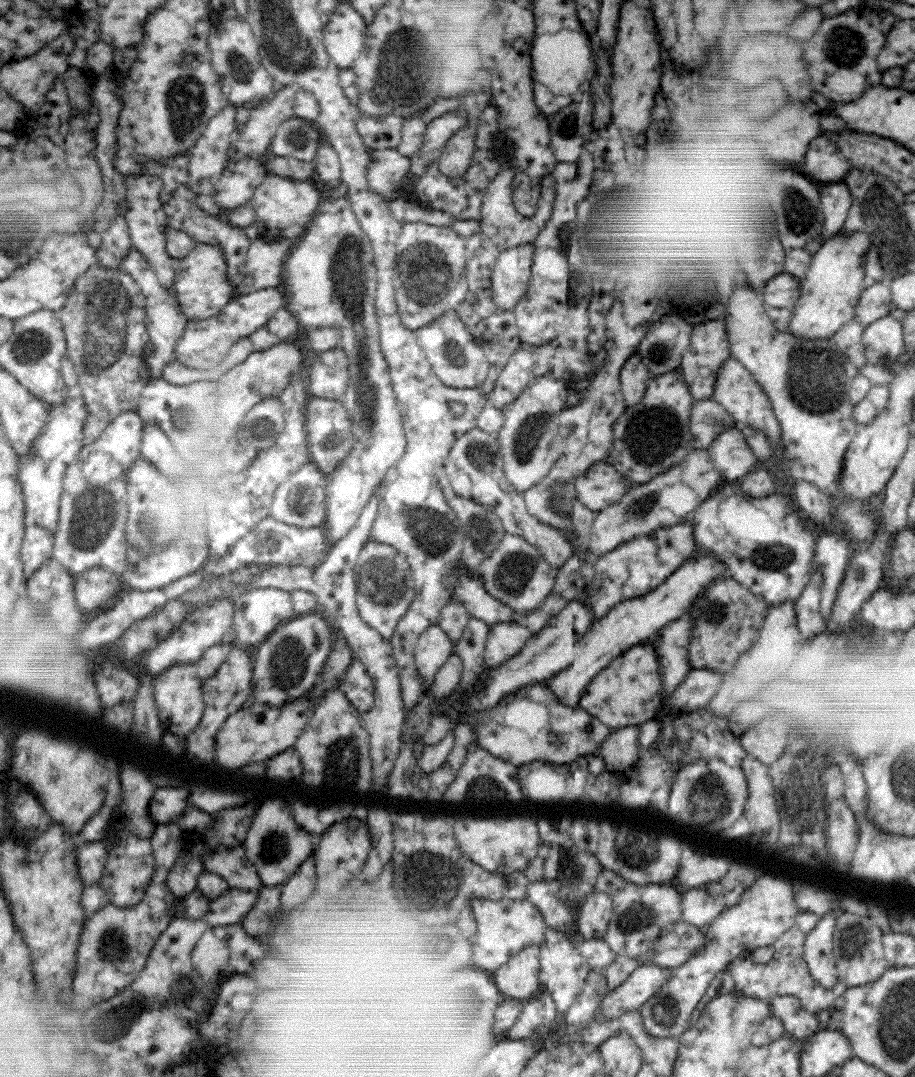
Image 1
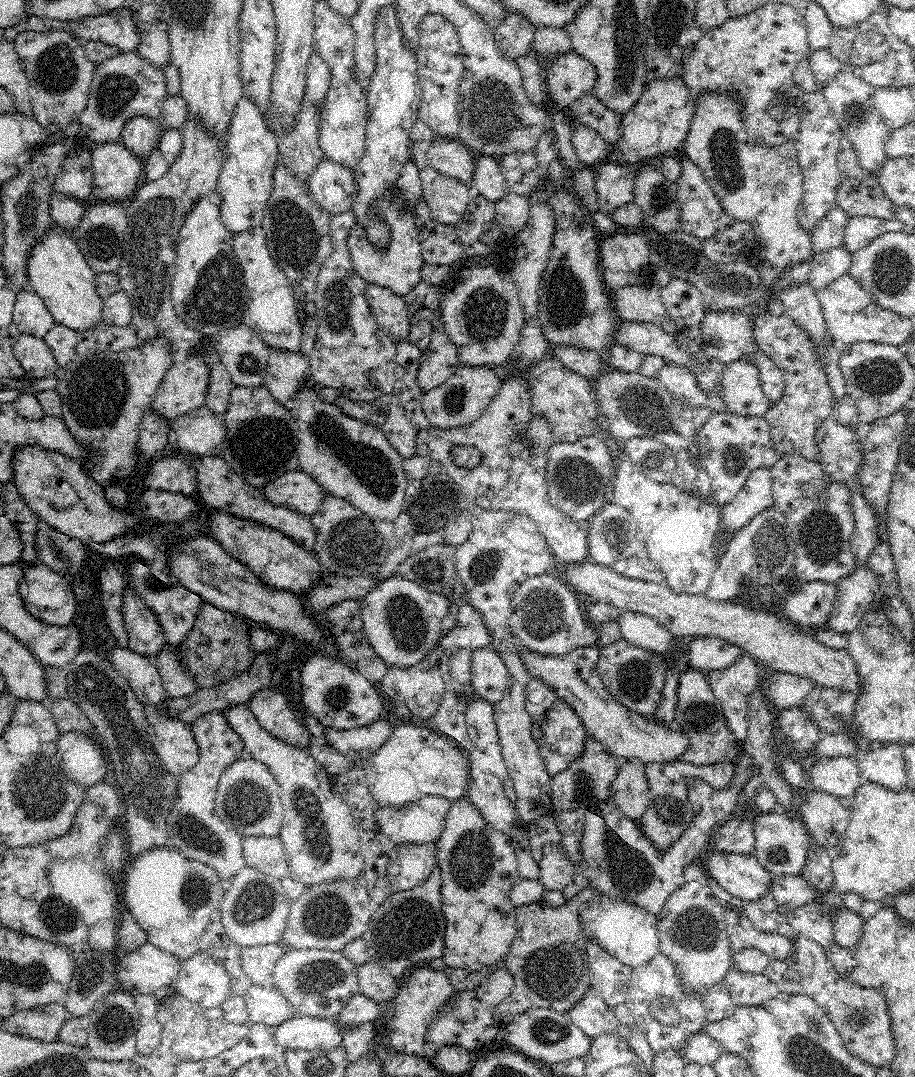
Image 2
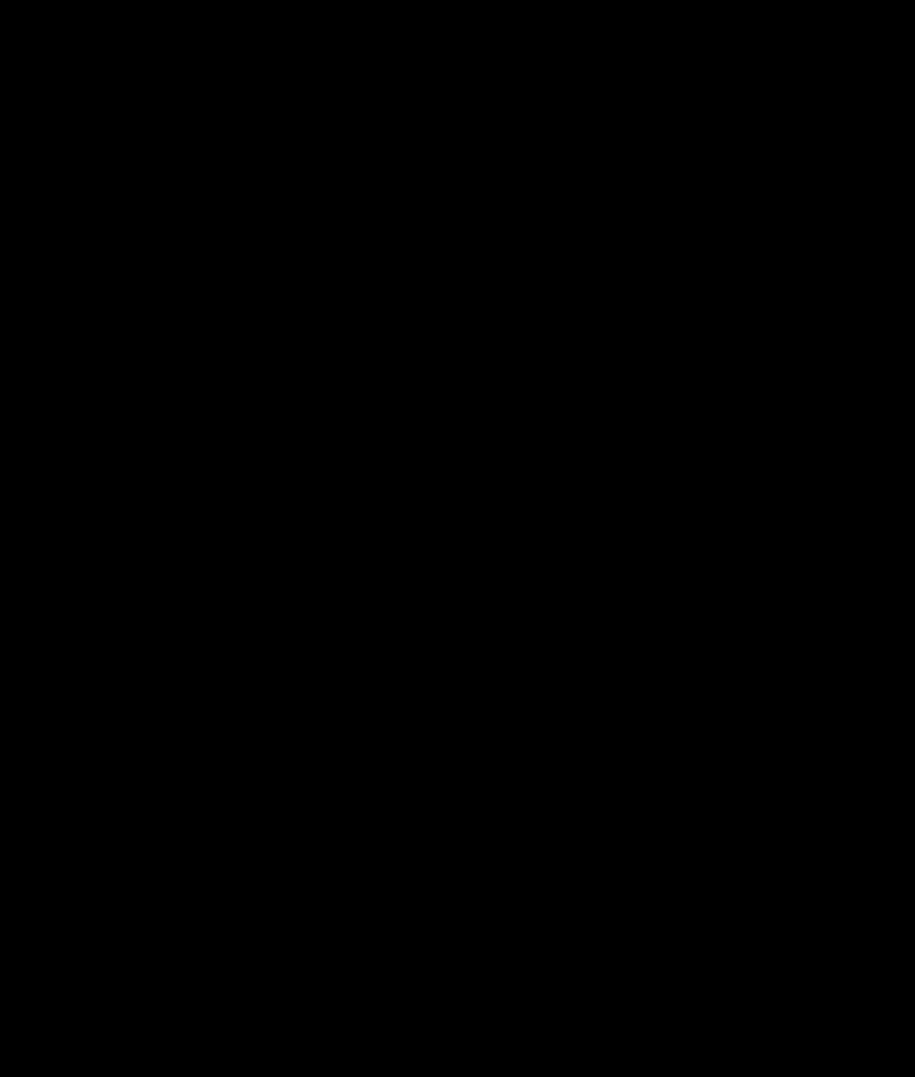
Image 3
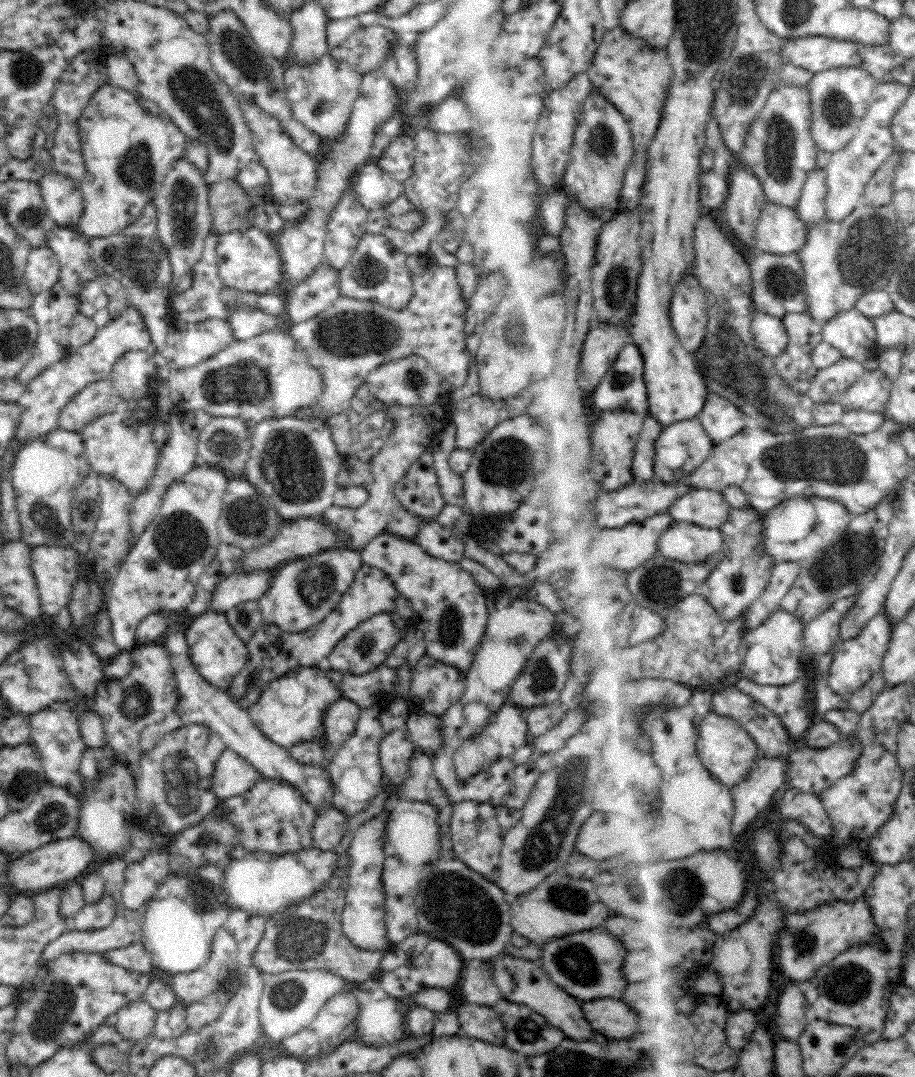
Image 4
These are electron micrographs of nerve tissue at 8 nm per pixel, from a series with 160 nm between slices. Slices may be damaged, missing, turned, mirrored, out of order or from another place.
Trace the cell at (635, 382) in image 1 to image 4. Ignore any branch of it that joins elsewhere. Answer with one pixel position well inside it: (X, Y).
(603, 342)

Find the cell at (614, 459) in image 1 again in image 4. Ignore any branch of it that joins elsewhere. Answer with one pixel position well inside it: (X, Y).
(614, 434)

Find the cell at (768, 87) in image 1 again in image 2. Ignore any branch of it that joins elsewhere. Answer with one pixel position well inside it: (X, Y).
(141, 135)

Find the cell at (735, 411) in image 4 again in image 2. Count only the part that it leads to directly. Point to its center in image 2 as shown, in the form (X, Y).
(153, 433)

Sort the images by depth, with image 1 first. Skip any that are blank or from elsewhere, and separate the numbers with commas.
1, 2, 4

